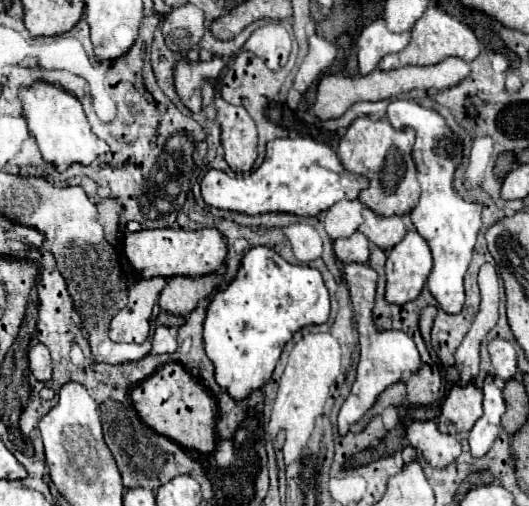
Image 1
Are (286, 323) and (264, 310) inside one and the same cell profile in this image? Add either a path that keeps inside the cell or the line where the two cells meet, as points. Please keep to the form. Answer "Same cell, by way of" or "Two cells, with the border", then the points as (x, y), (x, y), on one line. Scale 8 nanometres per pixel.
Same cell, by way of (275, 319)

